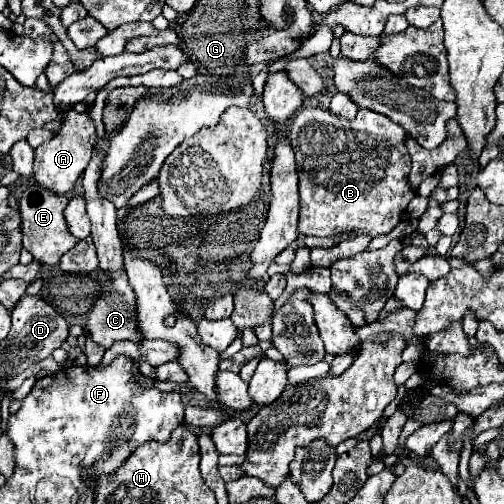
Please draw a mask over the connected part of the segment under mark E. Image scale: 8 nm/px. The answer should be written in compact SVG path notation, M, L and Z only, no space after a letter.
M34 183L28 185L20 199L20 215L22 215L22 233L24 233L24 249L34 255L36 261L42 265L58 265L60 257L68 253L78 239L68 231L66 219L64 219L64 205L68 205L66 195L54 195L48 189L42 189L42 185Z

